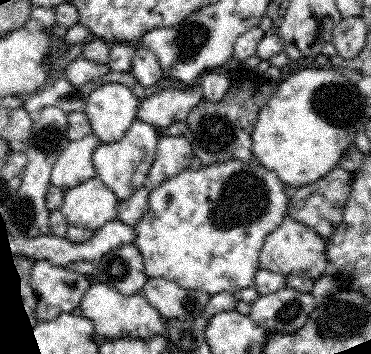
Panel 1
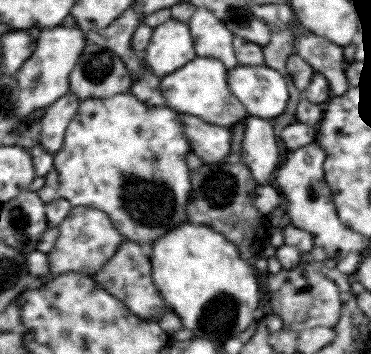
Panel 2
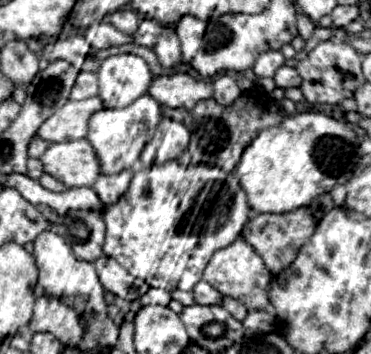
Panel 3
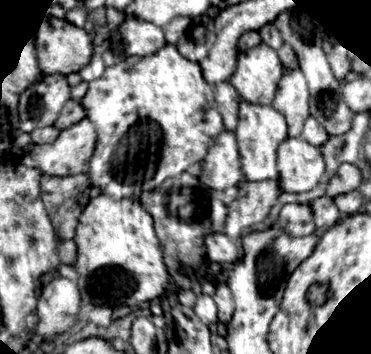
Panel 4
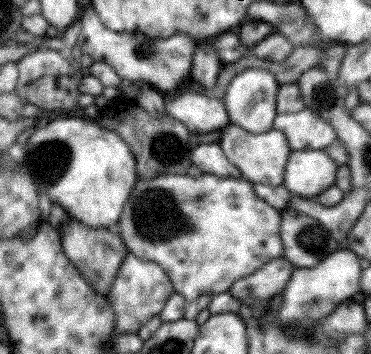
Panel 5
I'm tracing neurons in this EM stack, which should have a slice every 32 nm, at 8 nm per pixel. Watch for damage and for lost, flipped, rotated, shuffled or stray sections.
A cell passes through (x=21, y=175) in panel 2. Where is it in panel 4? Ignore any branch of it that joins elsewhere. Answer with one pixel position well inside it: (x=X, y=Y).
(x=62, y=47)

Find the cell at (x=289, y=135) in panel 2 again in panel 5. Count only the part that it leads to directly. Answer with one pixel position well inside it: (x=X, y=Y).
(x=204, y=68)

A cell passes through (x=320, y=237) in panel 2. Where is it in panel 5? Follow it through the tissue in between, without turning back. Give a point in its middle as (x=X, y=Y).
(x=134, y=57)

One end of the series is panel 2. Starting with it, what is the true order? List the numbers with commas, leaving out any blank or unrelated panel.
2, 5, 3, 1, 4

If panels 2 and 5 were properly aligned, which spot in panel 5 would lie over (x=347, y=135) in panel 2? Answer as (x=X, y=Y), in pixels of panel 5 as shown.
(x=197, y=9)

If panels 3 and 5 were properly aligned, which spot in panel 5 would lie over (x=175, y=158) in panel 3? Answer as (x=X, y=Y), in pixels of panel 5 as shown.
(x=204, y=174)

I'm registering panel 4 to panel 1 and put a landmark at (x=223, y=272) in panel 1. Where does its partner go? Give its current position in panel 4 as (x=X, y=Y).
(x=112, y=90)

